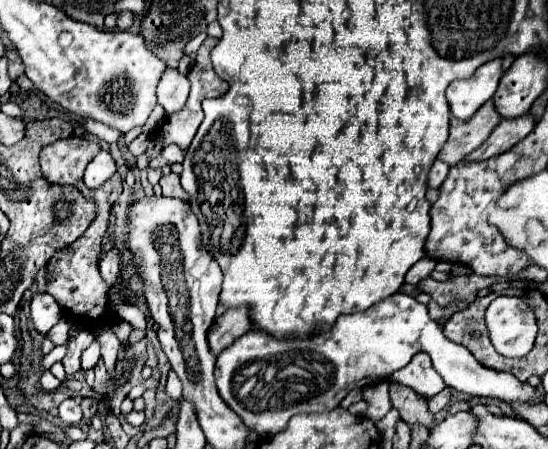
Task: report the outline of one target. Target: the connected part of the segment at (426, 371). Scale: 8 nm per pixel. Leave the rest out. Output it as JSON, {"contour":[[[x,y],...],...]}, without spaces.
{"contour":[[[416,354],[408,366],[404,366],[402,370],[398,370],[396,374],[390,376],[390,382],[398,382],[402,386],[412,388],[418,396],[430,400],[434,398],[438,392],[442,392],[446,388],[442,376],[434,370],[430,356],[428,354]]]}

